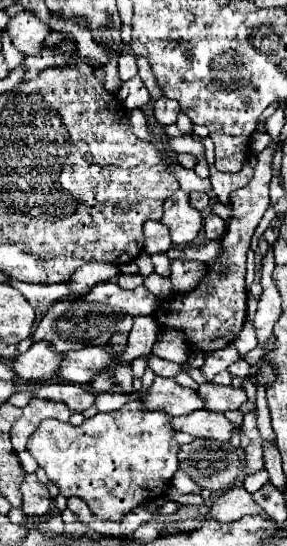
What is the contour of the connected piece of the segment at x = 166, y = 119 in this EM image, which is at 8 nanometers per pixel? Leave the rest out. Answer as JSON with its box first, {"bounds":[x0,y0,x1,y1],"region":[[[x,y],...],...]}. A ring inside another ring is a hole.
{"bounds":[154,96,180,124],"region":[[[166,96],[158,98],[154,102],[154,118],[158,124],[176,124],[176,118],[180,114],[180,106],[176,100],[170,100]]]}

